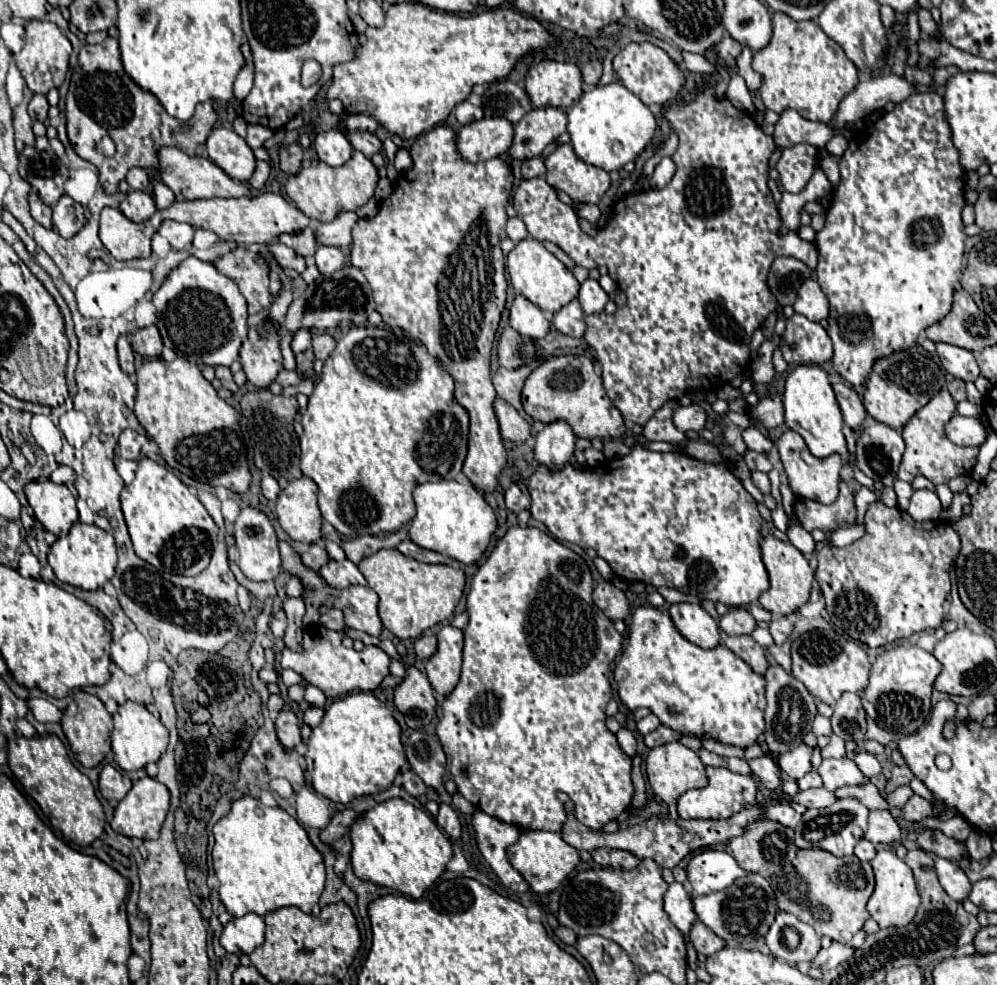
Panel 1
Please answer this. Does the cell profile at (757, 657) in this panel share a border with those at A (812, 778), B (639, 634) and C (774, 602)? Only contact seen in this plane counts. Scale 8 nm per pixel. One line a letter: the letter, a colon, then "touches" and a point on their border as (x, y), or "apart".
A: apart
B: touches (742, 659)
C: apart

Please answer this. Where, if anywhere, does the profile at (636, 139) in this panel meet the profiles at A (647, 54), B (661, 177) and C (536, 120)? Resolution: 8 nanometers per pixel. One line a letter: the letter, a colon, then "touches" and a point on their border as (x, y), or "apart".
A: touches (635, 94)
B: apart
C: touches (567, 120)

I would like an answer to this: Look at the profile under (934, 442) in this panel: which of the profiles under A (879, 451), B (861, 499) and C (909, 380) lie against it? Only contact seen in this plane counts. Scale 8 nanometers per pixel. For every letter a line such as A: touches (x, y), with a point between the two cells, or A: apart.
A: touches (902, 455)
B: apart
C: touches (921, 407)

